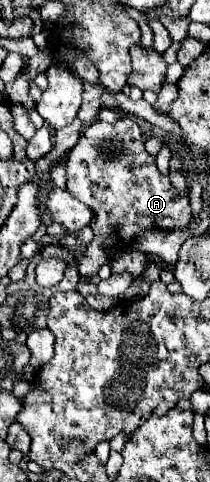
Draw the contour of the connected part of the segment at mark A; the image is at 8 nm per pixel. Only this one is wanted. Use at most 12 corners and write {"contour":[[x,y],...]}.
{"contour":[[128,116],[90,124],[66,190],[94,212],[76,258],[96,274],[144,230],[192,218],[188,192]]}

